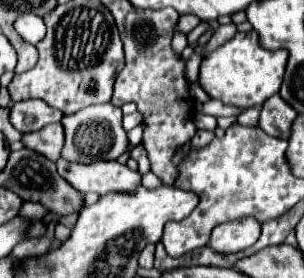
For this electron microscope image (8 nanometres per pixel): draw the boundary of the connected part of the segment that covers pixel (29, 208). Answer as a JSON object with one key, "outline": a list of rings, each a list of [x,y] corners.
{"outline":[[[25,201],[25,203],[21,205],[19,215],[23,215],[23,217],[45,217],[45,207],[39,205],[39,203]]]}

